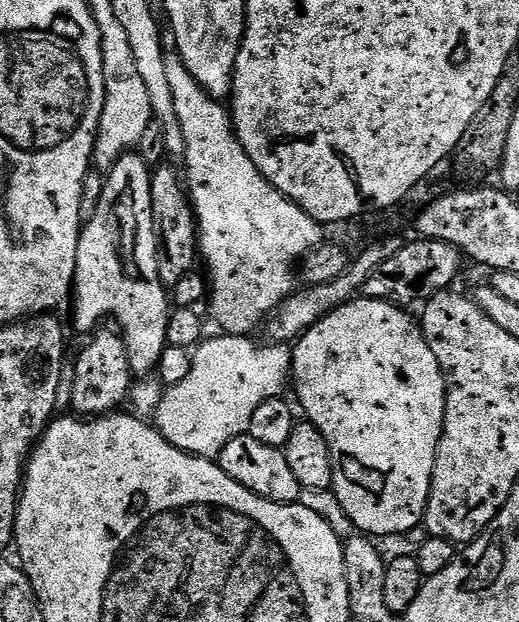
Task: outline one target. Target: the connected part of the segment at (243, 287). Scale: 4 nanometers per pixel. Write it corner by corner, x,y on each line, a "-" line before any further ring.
175,51
165,52
166,59
166,76
168,76
170,87
174,94
174,115
178,115
178,123
182,127
182,139
186,143
186,151
182,158
182,164
188,168
188,177
186,173
186,192
191,200
192,208
196,211
196,220
198,222
198,253
202,258
203,268
206,270
206,280
210,286
210,302
212,301
212,317
221,325
223,332
230,337
246,337
255,334
255,329
265,324
271,317
273,311
277,309
289,295
296,292
298,288
298,266
304,260
304,256
310,250
315,249
317,245
325,240
325,226
314,220
309,213
302,211
302,207
298,207
288,197
280,194
262,175
262,171
258,171
258,167
254,167
254,163
250,163
250,155
246,155
246,151
242,147
242,143
236,141
236,132
232,129
232,119
227,108
224,109
217,98
208,94
207,89
197,81
195,75
188,69
186,62
180,58
179,53

